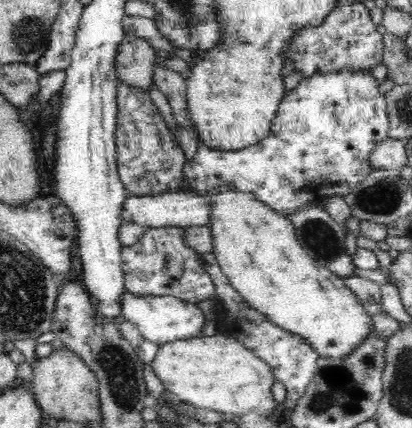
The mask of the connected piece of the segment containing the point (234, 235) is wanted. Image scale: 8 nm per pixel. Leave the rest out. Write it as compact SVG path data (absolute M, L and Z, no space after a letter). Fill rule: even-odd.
M219 188L217 193L207 194L211 198L211 224L213 248L220 269L234 290L255 310L265 314L268 320L285 333L306 342L319 359L348 357L353 354L372 333L372 316L356 295L339 277L335 277L322 263L310 256L297 240L295 226L280 212L258 201L253 193L233 192L233 189Z

